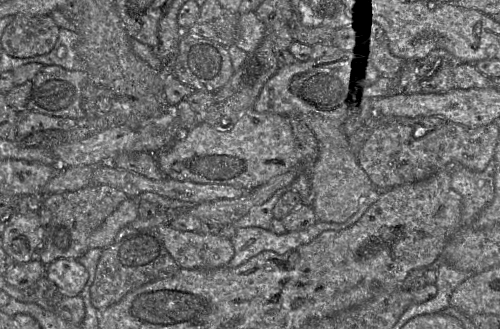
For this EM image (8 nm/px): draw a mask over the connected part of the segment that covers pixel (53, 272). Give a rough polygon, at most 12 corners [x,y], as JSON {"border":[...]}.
{"border":[[58,259],[46,277],[68,296],[83,291],[89,273],[75,259]]}

